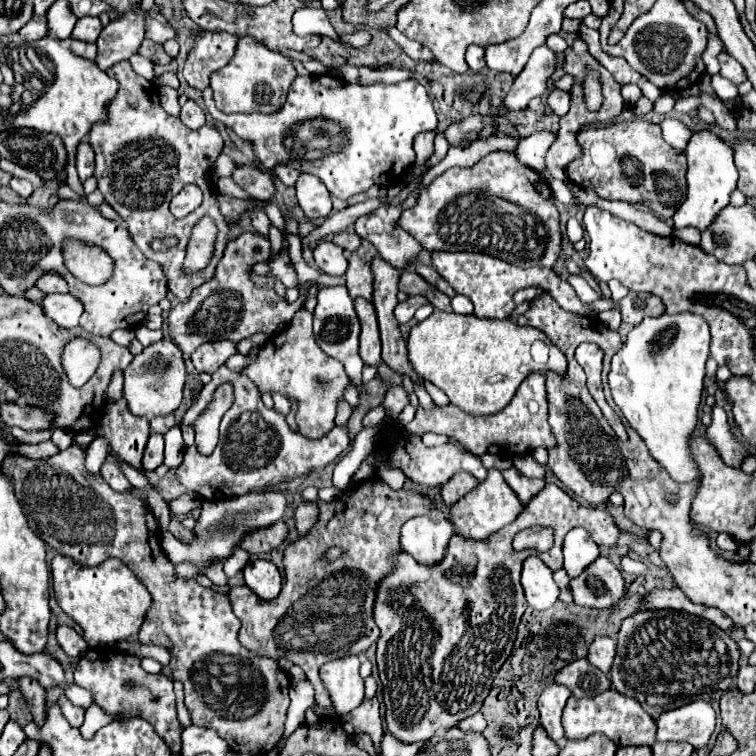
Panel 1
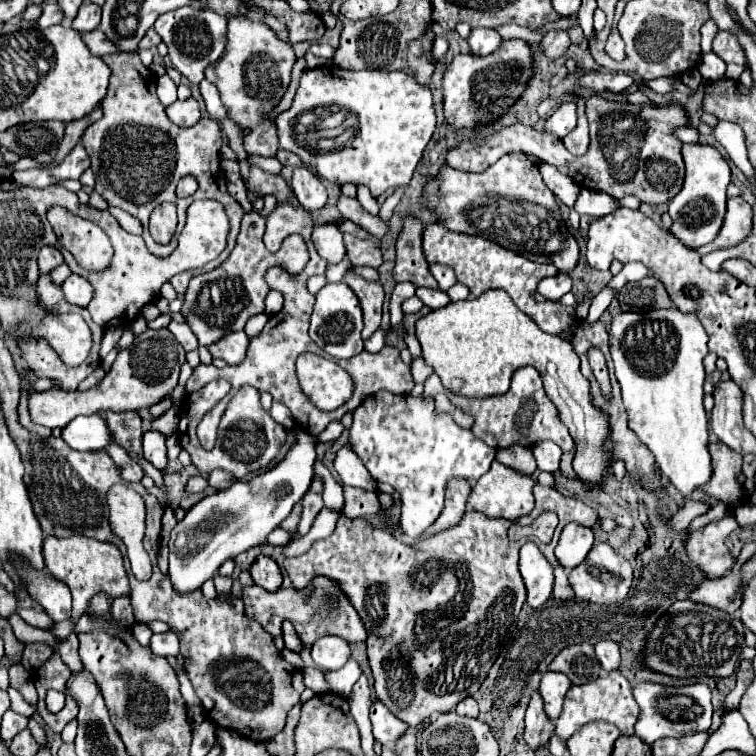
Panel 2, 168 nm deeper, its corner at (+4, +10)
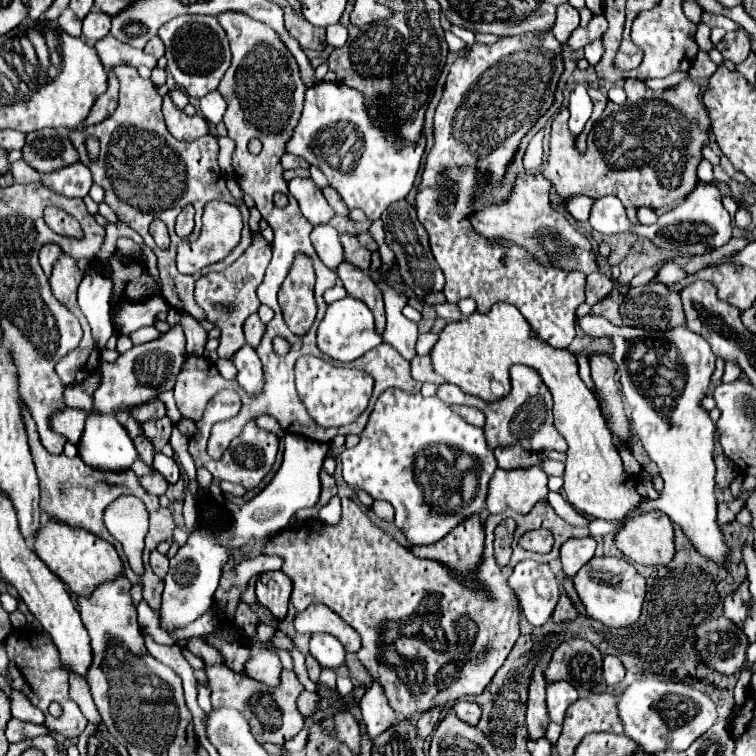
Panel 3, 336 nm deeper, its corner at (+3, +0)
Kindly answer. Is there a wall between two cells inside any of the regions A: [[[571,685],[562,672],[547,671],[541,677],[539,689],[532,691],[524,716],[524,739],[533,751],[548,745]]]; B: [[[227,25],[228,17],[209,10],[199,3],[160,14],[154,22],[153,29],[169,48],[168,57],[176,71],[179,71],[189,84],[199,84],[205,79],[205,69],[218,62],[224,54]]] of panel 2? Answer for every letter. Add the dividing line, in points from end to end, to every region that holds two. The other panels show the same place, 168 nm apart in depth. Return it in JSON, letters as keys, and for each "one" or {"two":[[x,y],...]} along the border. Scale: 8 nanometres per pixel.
{"A":{"two":[[538,690],[543,703],[543,709],[553,723]]},"B":"one"}

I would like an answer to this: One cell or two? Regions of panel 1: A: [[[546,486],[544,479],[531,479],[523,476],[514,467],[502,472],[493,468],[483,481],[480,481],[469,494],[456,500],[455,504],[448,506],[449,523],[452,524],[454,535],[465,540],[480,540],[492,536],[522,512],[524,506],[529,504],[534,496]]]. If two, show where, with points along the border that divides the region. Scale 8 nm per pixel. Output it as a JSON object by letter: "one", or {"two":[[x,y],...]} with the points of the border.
{"A":{"two":[[502,472],[502,478],[523,507]]}}

